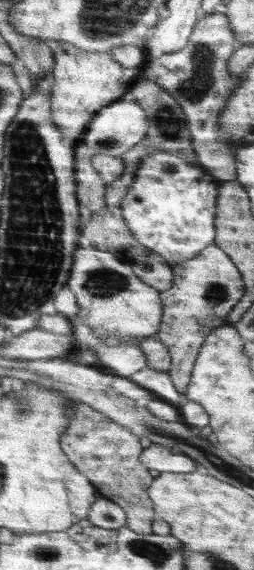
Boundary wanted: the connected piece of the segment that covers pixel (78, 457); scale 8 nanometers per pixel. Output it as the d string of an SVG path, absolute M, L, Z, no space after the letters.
M84 403L76 409L76 413L66 405L66 414L70 418L70 427L66 429L66 433L70 431L76 435L66 437L64 433L60 437L62 449L70 463L82 475L86 475L86 479L102 498L112 501L125 511L128 529L146 535L152 533L153 522L158 518L148 495L148 487L153 482L153 477L148 472L149 469L140 462L143 448L140 446L139 437L118 425L116 421L112 421L108 415Z

